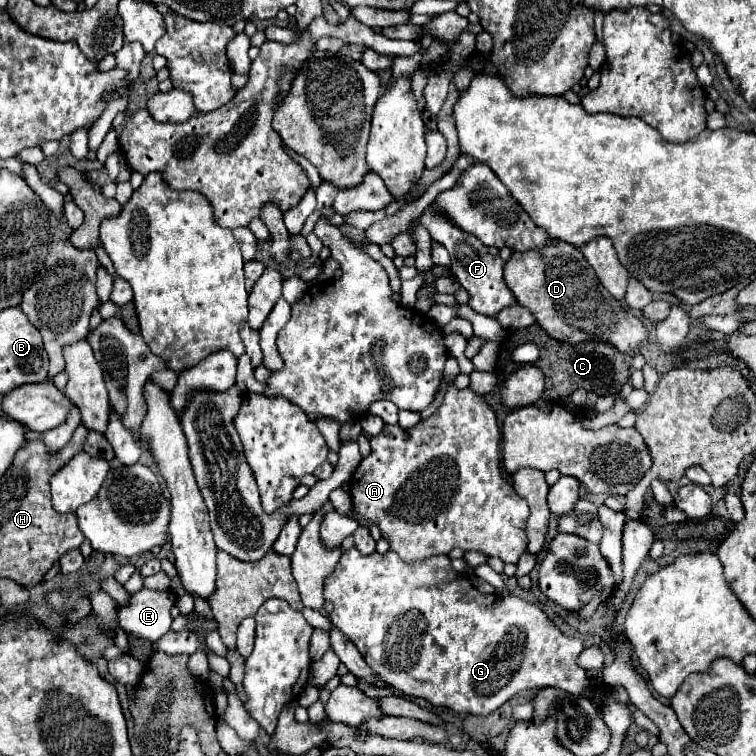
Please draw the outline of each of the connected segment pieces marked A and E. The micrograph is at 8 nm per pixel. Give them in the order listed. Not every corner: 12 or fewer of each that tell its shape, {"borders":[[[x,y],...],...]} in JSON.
{"borders":[[[452,384],[348,482],[404,562],[516,564],[530,508],[496,414]],[[142,588],[118,608],[126,634],[156,640],[172,626],[174,592]]]}

